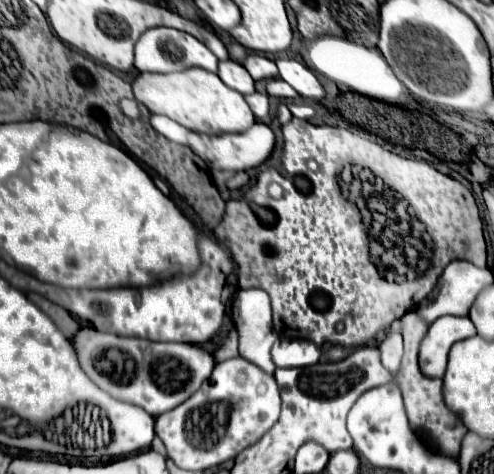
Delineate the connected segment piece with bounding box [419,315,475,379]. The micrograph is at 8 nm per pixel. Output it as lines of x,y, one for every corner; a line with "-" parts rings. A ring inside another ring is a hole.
445,315
435,319
419,345
419,363
425,377
443,379
447,353
453,343
475,335
475,325
469,317

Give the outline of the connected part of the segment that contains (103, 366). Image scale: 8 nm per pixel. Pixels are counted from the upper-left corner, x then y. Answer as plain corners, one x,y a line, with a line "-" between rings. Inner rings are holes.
81,327
69,343
73,345
81,369
113,399
137,405
149,415
161,415
187,401
213,371
213,357
201,347
185,343
163,343
139,337
119,337

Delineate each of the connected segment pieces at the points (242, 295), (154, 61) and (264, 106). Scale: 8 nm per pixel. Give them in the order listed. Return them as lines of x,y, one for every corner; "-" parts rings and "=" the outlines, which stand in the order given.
239,289
231,303
231,321
239,333
239,355
247,361
259,365
263,371
273,373
275,365
271,361
271,345
277,339
277,333
271,325
271,303
269,295
261,289
=
155,27
155,29
147,29
145,35
141,35
141,39
137,41
135,67
141,73
143,71
173,73
173,71
181,71
181,69
189,69
189,67
201,67
201,69
207,69
217,75
218,59
193,35
171,29
171,27
=
251,93
251,95
245,95
245,101
249,103
249,107
257,119
263,119
269,115
269,97
267,95

